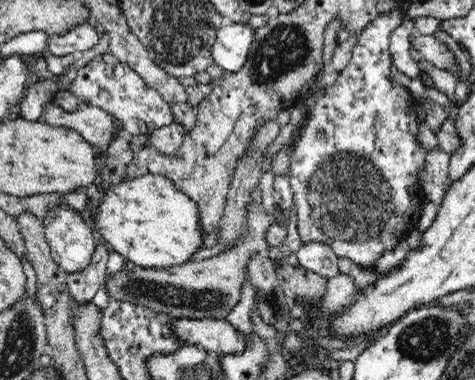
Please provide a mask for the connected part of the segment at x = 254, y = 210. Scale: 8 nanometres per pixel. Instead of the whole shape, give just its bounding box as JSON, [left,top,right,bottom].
[106,187,272,321]

